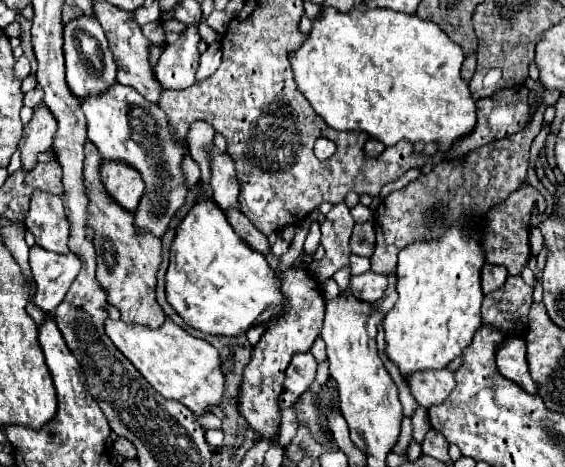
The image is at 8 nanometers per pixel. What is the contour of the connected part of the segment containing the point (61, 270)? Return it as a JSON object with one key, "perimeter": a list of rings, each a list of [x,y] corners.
{"perimeter":[[[35,244],[29,250],[29,266],[37,284],[37,292],[31,302],[47,314],[53,314],[57,304],[61,304],[61,300],[65,298],[65,292],[77,278],[81,260],[77,260],[73,252],[57,254]]]}

